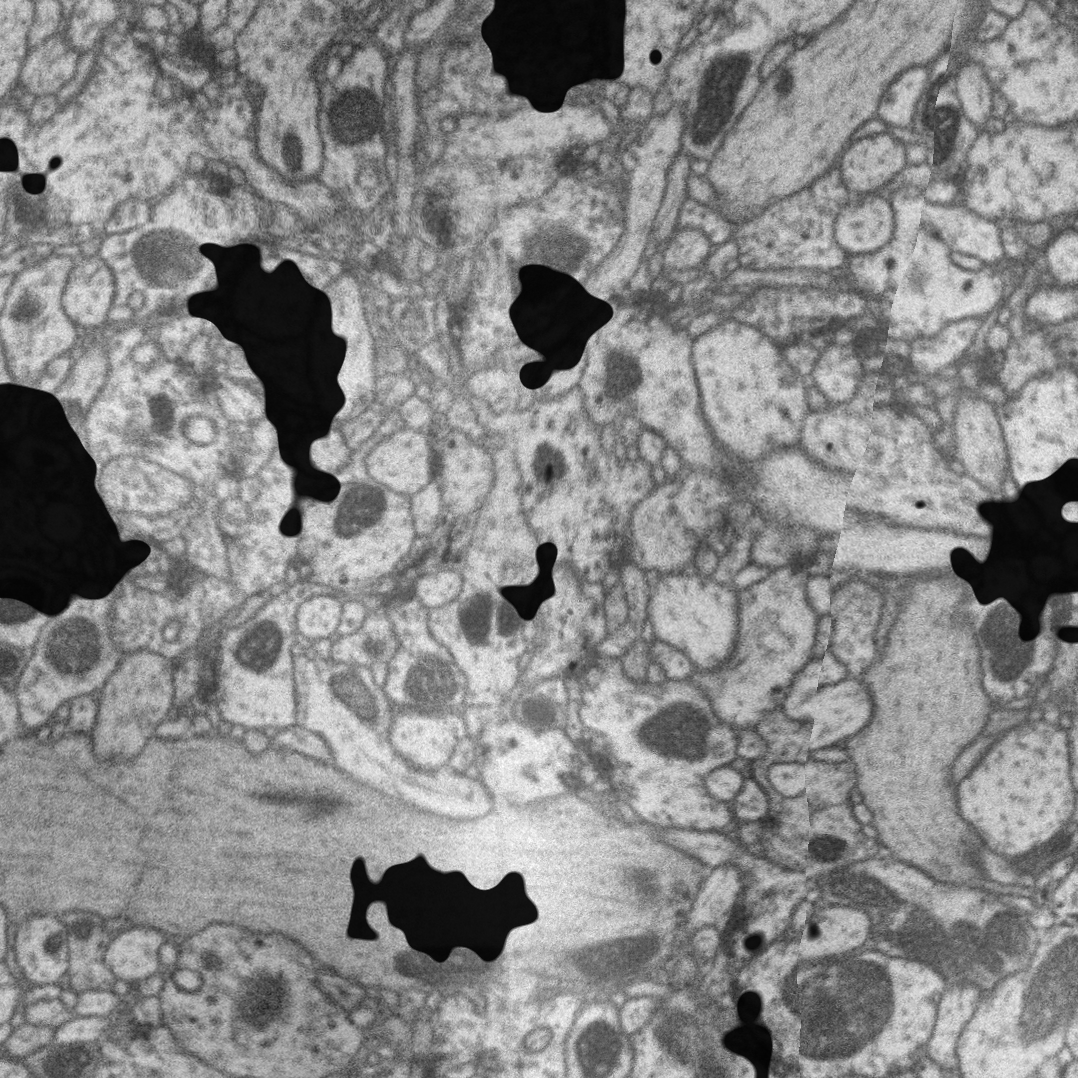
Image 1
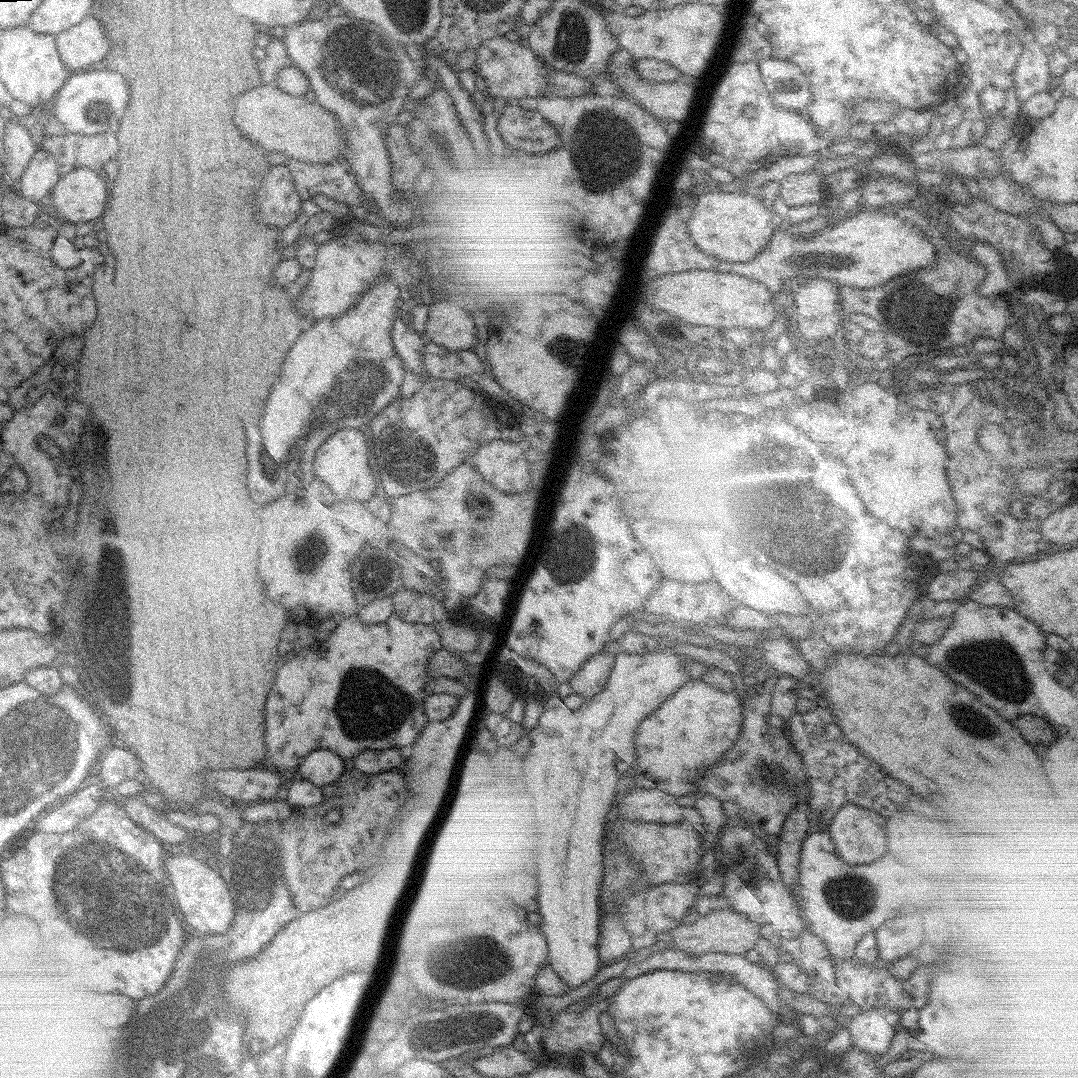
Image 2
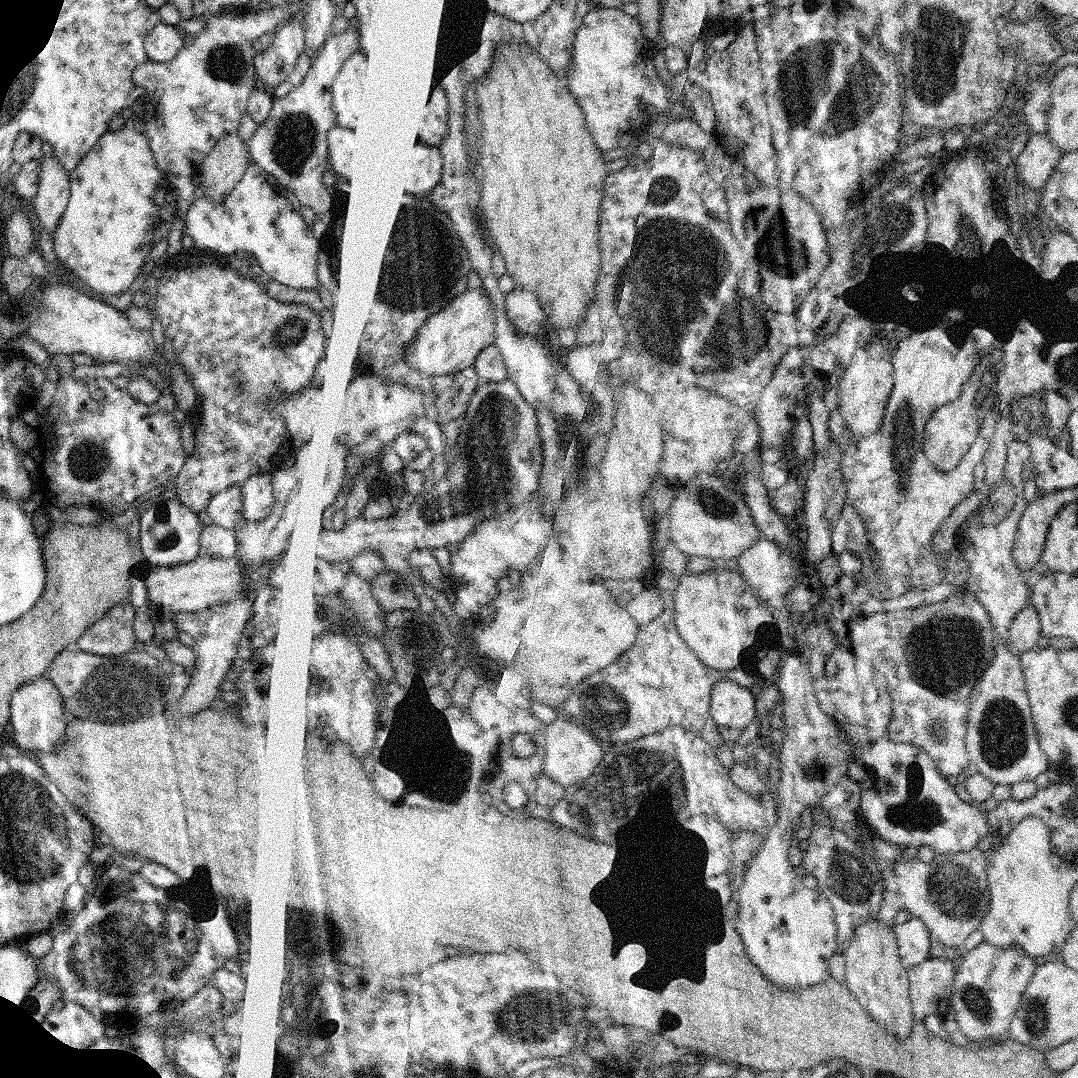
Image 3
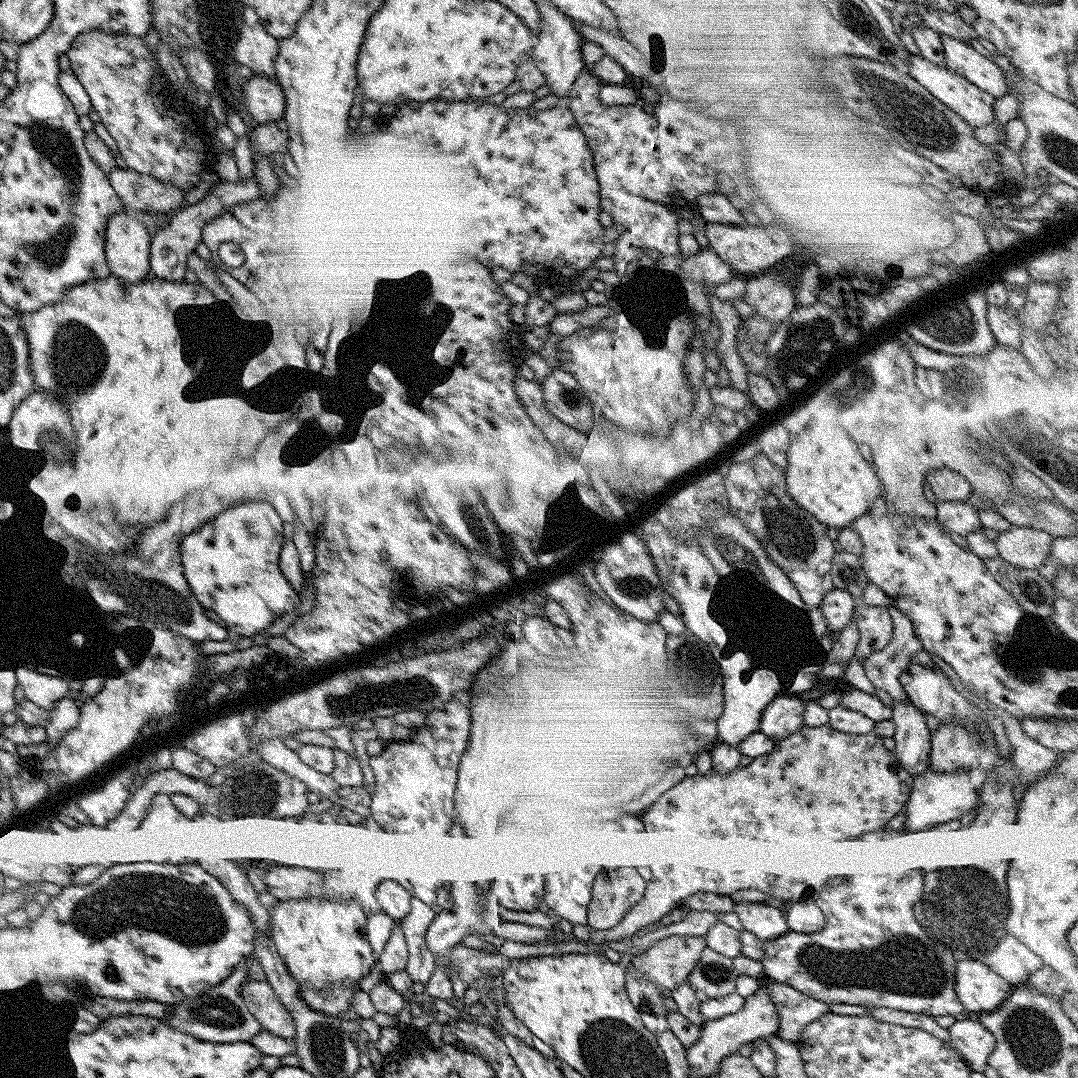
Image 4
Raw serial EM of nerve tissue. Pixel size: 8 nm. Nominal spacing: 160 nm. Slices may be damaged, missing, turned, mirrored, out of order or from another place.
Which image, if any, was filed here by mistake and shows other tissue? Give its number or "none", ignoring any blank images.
4

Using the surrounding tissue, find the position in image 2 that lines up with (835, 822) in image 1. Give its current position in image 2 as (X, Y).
(318, 864)

